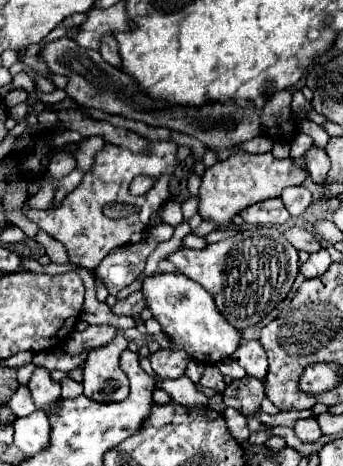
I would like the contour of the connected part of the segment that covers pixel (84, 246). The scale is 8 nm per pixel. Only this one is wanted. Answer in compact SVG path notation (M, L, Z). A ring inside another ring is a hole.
M160 141L150 143L150 149L152 153L148 155L136 155L128 149L106 143L104 149L96 155L92 169L84 175L82 183L64 199L62 207L28 211L26 217L32 219L50 237L60 241L66 247L68 259L72 263L94 271L112 249L130 243L130 237L134 233L142 233L150 221L150 213L154 213L168 197L168 183L176 167L178 145ZM136 175L156 177L156 185L142 197L132 197L128 191L128 185Z

